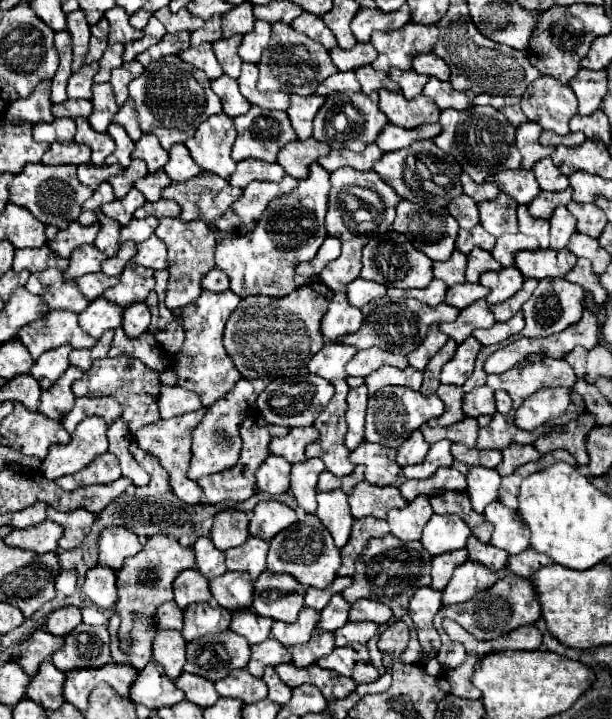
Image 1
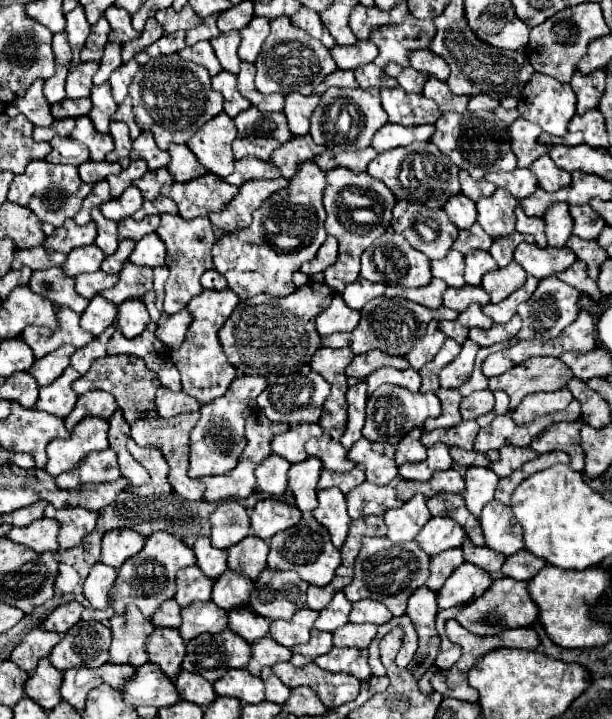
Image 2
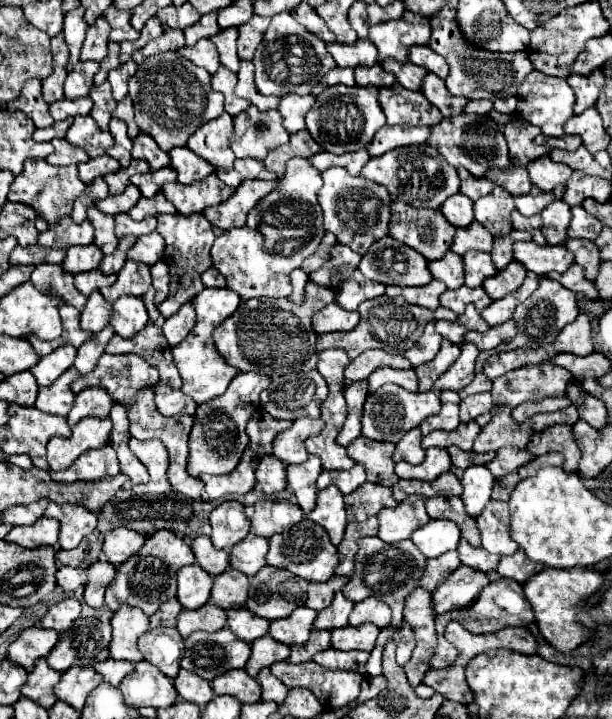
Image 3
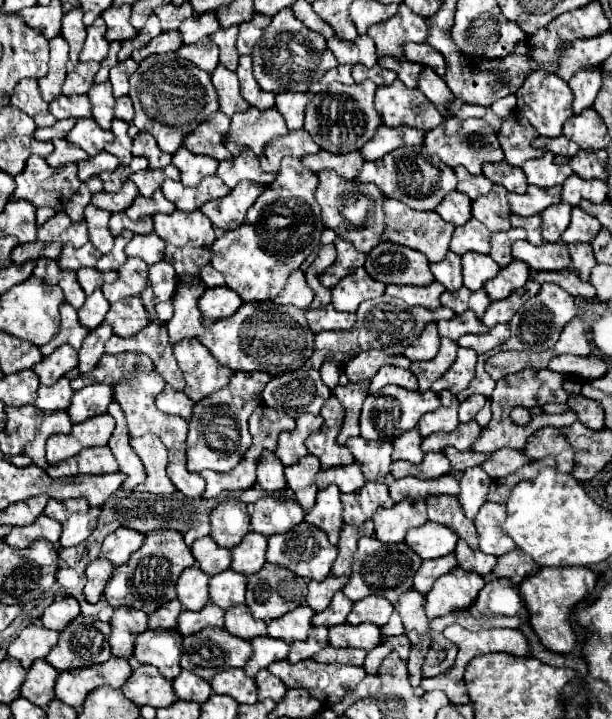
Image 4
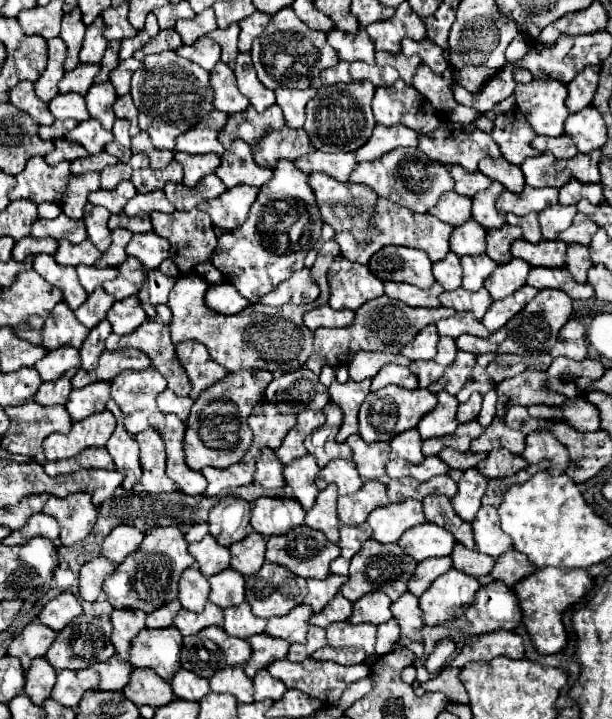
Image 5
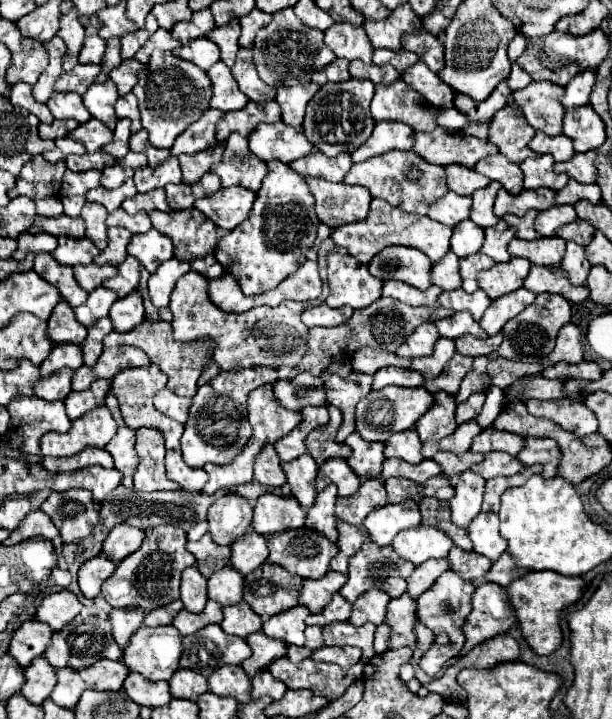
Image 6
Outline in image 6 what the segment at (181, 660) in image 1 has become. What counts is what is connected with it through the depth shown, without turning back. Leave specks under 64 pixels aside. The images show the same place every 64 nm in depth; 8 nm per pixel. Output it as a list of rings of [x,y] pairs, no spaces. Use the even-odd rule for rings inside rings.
[[[172,624],[170,626],[158,626],[158,628],[142,626],[142,628],[138,628],[136,634],[132,634],[128,648],[124,648],[122,662],[132,672],[140,672],[148,680],[158,682],[158,680],[170,680],[170,676],[178,670],[180,654],[182,654],[182,636],[178,634],[178,630]]]

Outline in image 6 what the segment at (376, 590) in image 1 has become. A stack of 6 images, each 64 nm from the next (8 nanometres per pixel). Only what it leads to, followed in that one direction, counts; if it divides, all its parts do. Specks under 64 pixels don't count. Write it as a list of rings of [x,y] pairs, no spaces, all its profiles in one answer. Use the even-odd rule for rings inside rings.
[[[366,542],[354,556],[350,556],[350,570],[348,570],[348,582],[340,588],[340,594],[352,604],[358,600],[358,596],[370,588],[378,588],[390,594],[390,598],[398,598],[406,592],[406,578],[412,574],[414,564],[400,558],[392,546],[378,548],[374,542]],[[384,623],[377,626],[374,639],[374,648],[376,648],[376,654],[386,652],[386,650],[390,648],[390,646],[388,646],[388,638],[390,638],[390,627]]]

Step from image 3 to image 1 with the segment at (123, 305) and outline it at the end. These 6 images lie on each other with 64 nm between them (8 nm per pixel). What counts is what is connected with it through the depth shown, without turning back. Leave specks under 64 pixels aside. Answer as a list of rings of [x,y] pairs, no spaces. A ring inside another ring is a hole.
[[[144,302],[130,304],[128,308],[124,308],[122,328],[128,338],[138,338],[140,334],[144,334],[148,330],[148,324],[150,324],[150,310]]]

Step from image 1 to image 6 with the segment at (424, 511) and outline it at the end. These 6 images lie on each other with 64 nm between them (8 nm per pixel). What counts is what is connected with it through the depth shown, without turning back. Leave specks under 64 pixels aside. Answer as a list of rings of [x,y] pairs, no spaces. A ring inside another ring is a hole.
[[[404,500],[400,504],[386,504],[376,508],[362,524],[374,544],[388,546],[398,532],[418,526],[420,520],[418,504],[414,500]]]

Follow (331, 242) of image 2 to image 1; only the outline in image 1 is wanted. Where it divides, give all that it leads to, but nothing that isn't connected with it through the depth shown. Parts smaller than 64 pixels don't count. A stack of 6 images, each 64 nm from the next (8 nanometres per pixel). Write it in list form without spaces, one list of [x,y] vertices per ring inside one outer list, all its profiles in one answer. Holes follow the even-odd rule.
[[[328,236],[324,240],[324,244],[320,246],[318,254],[314,256],[314,260],[310,260],[308,264],[300,264],[296,268],[296,274],[306,276],[306,278],[310,278],[314,274],[320,274],[326,268],[326,264],[332,262],[332,260],[336,260],[338,256],[340,256],[340,240],[336,240],[334,236]]]

